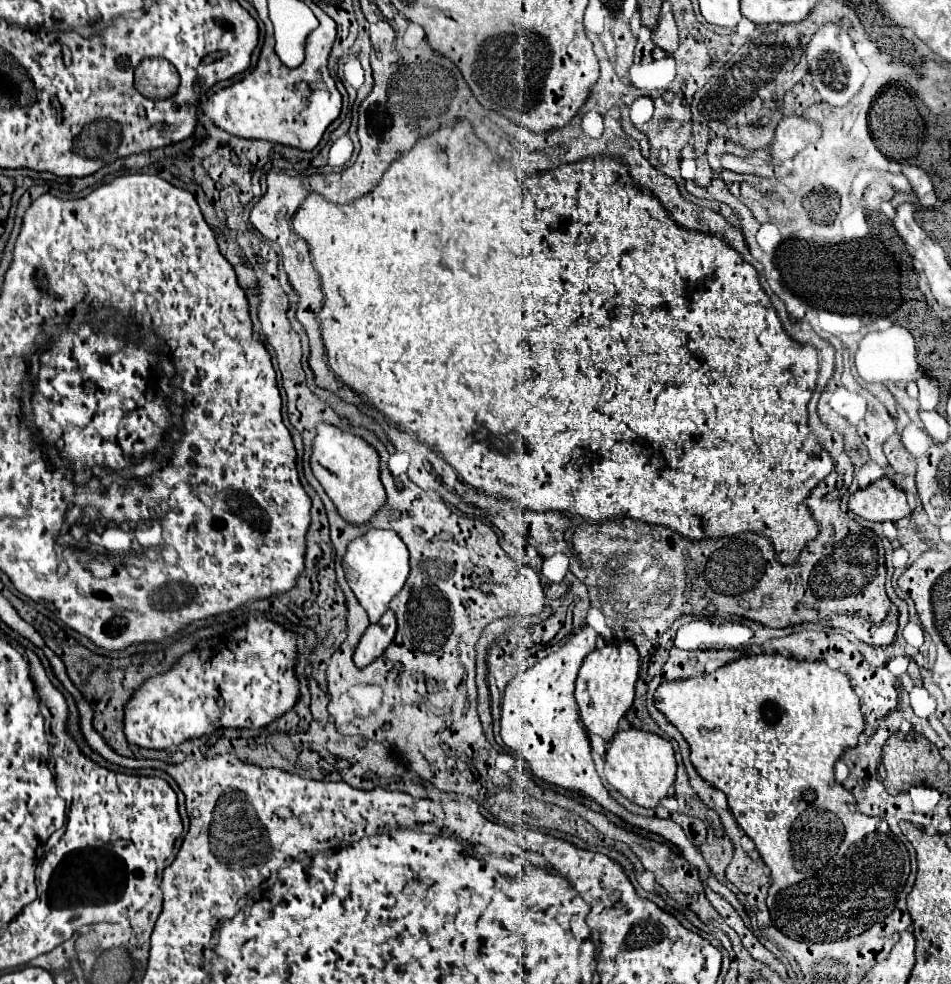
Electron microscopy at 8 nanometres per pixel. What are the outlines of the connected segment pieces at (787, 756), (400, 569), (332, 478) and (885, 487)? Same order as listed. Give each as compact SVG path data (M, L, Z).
M766 653L748 655L748 657L740 657L740 659L732 661L732 663L716 669L714 673L704 673L700 677L690 677L690 679L682 679L682 681L660 683L660 687L656 689L654 699L656 699L656 707L666 715L666 719L688 741L688 745L690 745L690 761L696 767L696 771L700 773L700 777L706 779L708 783L712 783L716 789L726 793L728 807L734 813L738 825L756 843L756 849L760 851L762 861L770 867L772 885L768 889L766 905L768 905L770 913L774 913L770 917L772 917L772 923L774 923L776 929L780 929L784 935L788 935L790 939L796 939L796 941L828 941L826 937L830 935L830 919L834 919L834 917L830 917L830 907L832 907L830 903L834 903L834 901L856 901L856 897L858 897L858 903L874 903L870 907L874 907L874 917L876 919L882 921L882 917L890 915L890 909L894 909L894 903L898 901L898 895L902 893L902 889L906 885L906 879L908 879L908 873L910 873L910 857L908 857L906 845L898 837L894 837L890 833L886 821L880 819L880 817L862 815L858 811L854 795L850 791L846 791L834 779L834 763L838 761L838 757L842 755L842 751L846 747L852 747L852 745L858 743L858 735L864 731L864 717L860 713L858 695L854 693L848 677L842 671L830 669L826 665L826 661L798 661L798 659L792 659L792 657L782 657L778 653L774 653L774 655L766 655Z
M366 529L360 537L350 541L344 557L342 557L342 567L346 573L346 581L350 589L354 591L356 599L360 605L368 611L370 621L378 623L382 613L388 609L388 603L392 597L402 589L410 567L408 567L408 549L402 543L400 535L388 529Z
M320 421L316 425L316 435L312 443L310 467L328 497L334 501L338 513L352 525L368 523L370 517L386 501L378 471L378 451L358 435L346 433L326 421Z
M888 477L878 479L866 489L856 491L850 501L850 509L854 515L868 521L898 521L900 517L910 515L910 505L906 501L906 493L900 491Z

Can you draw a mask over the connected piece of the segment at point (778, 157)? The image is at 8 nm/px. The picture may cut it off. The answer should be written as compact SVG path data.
M790 115L784 117L776 127L776 137L772 147L774 165L782 165L786 159L792 159L806 145L816 143L822 137L822 125L818 121L810 121L806 117Z

